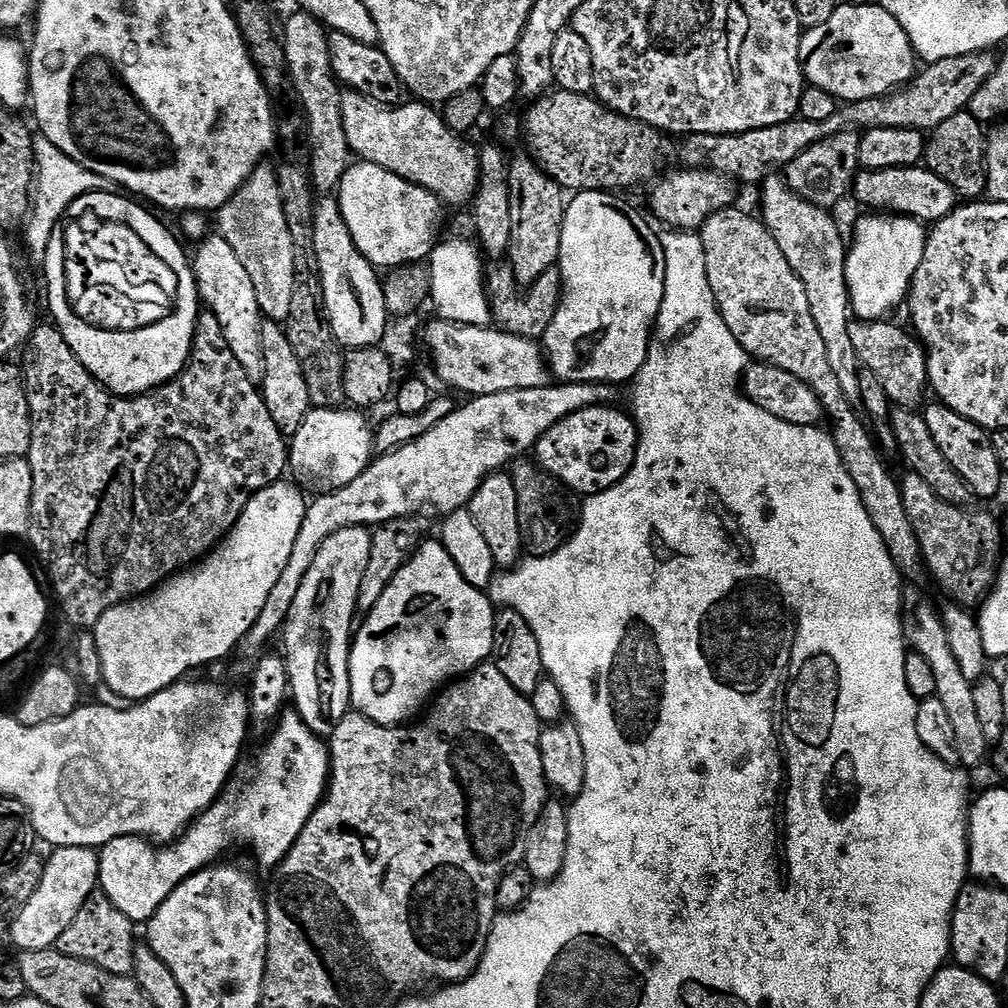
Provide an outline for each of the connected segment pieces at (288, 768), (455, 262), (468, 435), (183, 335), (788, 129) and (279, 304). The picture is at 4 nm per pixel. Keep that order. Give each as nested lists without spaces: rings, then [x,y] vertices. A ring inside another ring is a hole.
[[[284,710],[279,713],[274,727],[271,729],[272,737],[264,744],[264,749],[256,756],[256,761],[239,773],[237,778],[229,779],[220,797],[206,809],[201,816],[196,817],[175,840],[165,846],[157,846],[153,841],[143,836],[123,836],[114,838],[109,844],[99,849],[100,853],[100,883],[99,891],[126,914],[134,922],[147,922],[160,907],[166,898],[186,878],[195,872],[215,865],[221,859],[223,852],[236,848],[241,844],[244,848],[252,848],[256,860],[267,870],[275,869],[286,858],[286,854],[294,846],[298,834],[306,826],[310,814],[324,799],[328,791],[328,778],[330,775],[330,757],[327,743],[321,737],[315,736],[302,722],[295,710]]]
[[[441,239],[426,261],[428,281],[432,283],[430,304],[436,307],[435,315],[439,319],[448,320],[451,324],[487,328],[493,323],[492,305],[488,302],[486,268],[480,265],[479,249],[474,244],[472,246],[469,239],[451,239]]]
[[[550,382],[544,388],[477,396],[469,399],[469,404],[461,403],[428,433],[393,452],[377,455],[368,468],[350,482],[350,486],[342,486],[342,490],[334,490],[325,496],[316,496],[314,502],[308,504],[298,538],[294,538],[290,562],[286,562],[282,578],[278,578],[274,590],[270,590],[266,606],[262,606],[262,614],[258,614],[254,626],[240,641],[239,651],[259,653],[264,650],[259,648],[266,647],[268,639],[283,629],[290,606],[294,606],[294,597],[302,586],[302,578],[306,578],[306,570],[310,570],[314,554],[322,542],[330,538],[330,534],[340,528],[379,526],[419,513],[419,508],[437,508],[440,514],[457,512],[467,505],[487,476],[531,453],[546,430],[583,408],[611,405],[616,392],[618,388],[614,384]]]
[[[60,227],[52,229],[50,239],[47,241],[44,252],[44,280],[48,283],[48,308],[52,311],[51,319],[59,322],[58,327],[64,336],[65,342],[70,346],[70,350],[76,352],[76,356],[86,366],[86,370],[97,382],[104,385],[109,392],[118,396],[138,396],[152,391],[154,388],[161,388],[168,381],[173,380],[188,362],[188,357],[192,355],[192,339],[196,333],[196,320],[202,311],[202,301],[200,292],[196,288],[195,279],[188,276],[181,280],[180,303],[173,310],[174,316],[160,324],[160,328],[148,328],[148,332],[132,332],[132,336],[108,336],[104,332],[92,332],[92,328],[84,328],[80,320],[72,320],[72,312],[66,310],[64,304],[62,277],[60,277],[60,242],[64,239],[60,236]],[[160,344],[165,344],[169,352],[165,354],[164,361],[157,366],[153,372],[144,372],[141,376],[115,376],[112,371],[116,364],[144,364],[151,358],[152,352],[160,348]]]
[[[992,50],[962,54],[958,58],[942,58],[942,62],[921,67],[906,86],[874,98],[845,103],[842,110],[837,110],[834,118],[826,118],[826,122],[806,122],[793,118],[778,126],[740,132],[737,136],[689,135],[685,139],[688,141],[684,144],[683,163],[689,168],[708,169],[722,176],[735,178],[741,185],[759,185],[777,170],[794,162],[798,154],[822,142],[822,138],[830,138],[845,129],[913,128],[928,134],[933,128],[946,122],[946,118],[954,118],[954,114],[967,109],[974,94],[978,94],[978,90],[982,90],[982,86],[986,86],[986,82],[994,74],[997,63],[997,53]]]
[[[261,163],[246,178],[244,185],[218,210],[220,216],[220,228],[218,234],[226,242],[230,242],[230,250],[238,254],[242,266],[246,266],[246,274],[250,274],[250,282],[254,282],[254,290],[260,299],[261,309],[268,307],[287,310],[290,306],[290,294],[294,294],[294,242],[290,242],[290,229],[286,226],[286,214],[282,214],[282,194],[278,194],[278,178],[276,168]]]

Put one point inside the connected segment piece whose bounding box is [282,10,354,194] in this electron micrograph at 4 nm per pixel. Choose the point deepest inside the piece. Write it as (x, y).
(316, 88)

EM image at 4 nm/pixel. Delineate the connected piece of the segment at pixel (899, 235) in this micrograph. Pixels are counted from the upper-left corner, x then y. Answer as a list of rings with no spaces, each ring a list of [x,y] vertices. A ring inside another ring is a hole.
[[[868,214],[856,224],[856,237],[847,249],[846,282],[852,311],[857,320],[882,320],[891,317],[896,307],[908,299],[912,279],[922,266],[929,233],[921,221],[911,216]]]

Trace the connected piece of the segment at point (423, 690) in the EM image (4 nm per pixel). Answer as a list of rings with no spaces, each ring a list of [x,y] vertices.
[[[436,538],[425,539],[424,543],[420,545],[420,549],[404,563],[402,570],[398,570],[398,574],[394,574],[390,586],[386,586],[386,594],[382,594],[382,598],[378,598],[374,610],[367,612],[363,620],[364,625],[361,628],[359,625],[355,629],[354,639],[352,641],[352,656],[348,659],[348,665],[350,666],[350,686],[352,687],[351,707],[355,711],[361,712],[366,718],[370,718],[379,724],[403,726],[409,723],[417,715],[415,712],[420,707],[423,709],[437,695],[438,690],[443,689],[445,685],[455,681],[457,678],[467,676],[468,673],[475,670],[479,664],[485,663],[492,655],[492,647],[494,646],[494,622],[496,621],[494,605],[491,599],[481,589],[470,586],[466,582],[466,578],[462,578],[462,574],[458,574],[458,566],[454,566],[450,554],[446,554],[444,545]]]

